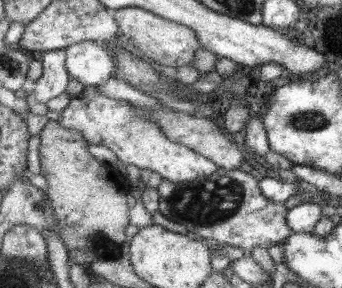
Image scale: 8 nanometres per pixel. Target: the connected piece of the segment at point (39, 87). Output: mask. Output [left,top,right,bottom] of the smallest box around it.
[30,50,70,104]

